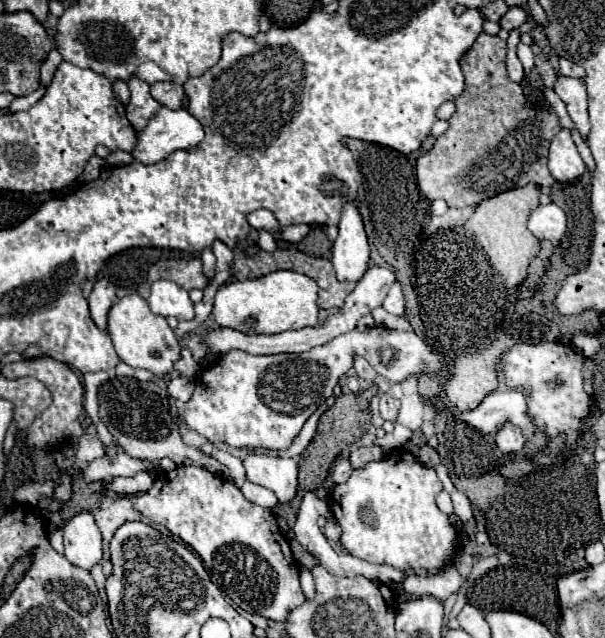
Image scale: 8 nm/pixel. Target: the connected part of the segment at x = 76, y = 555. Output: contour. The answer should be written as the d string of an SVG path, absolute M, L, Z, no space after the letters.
M82 511L66 521L64 555L82 569L92 569L102 559L102 535L90 511Z

